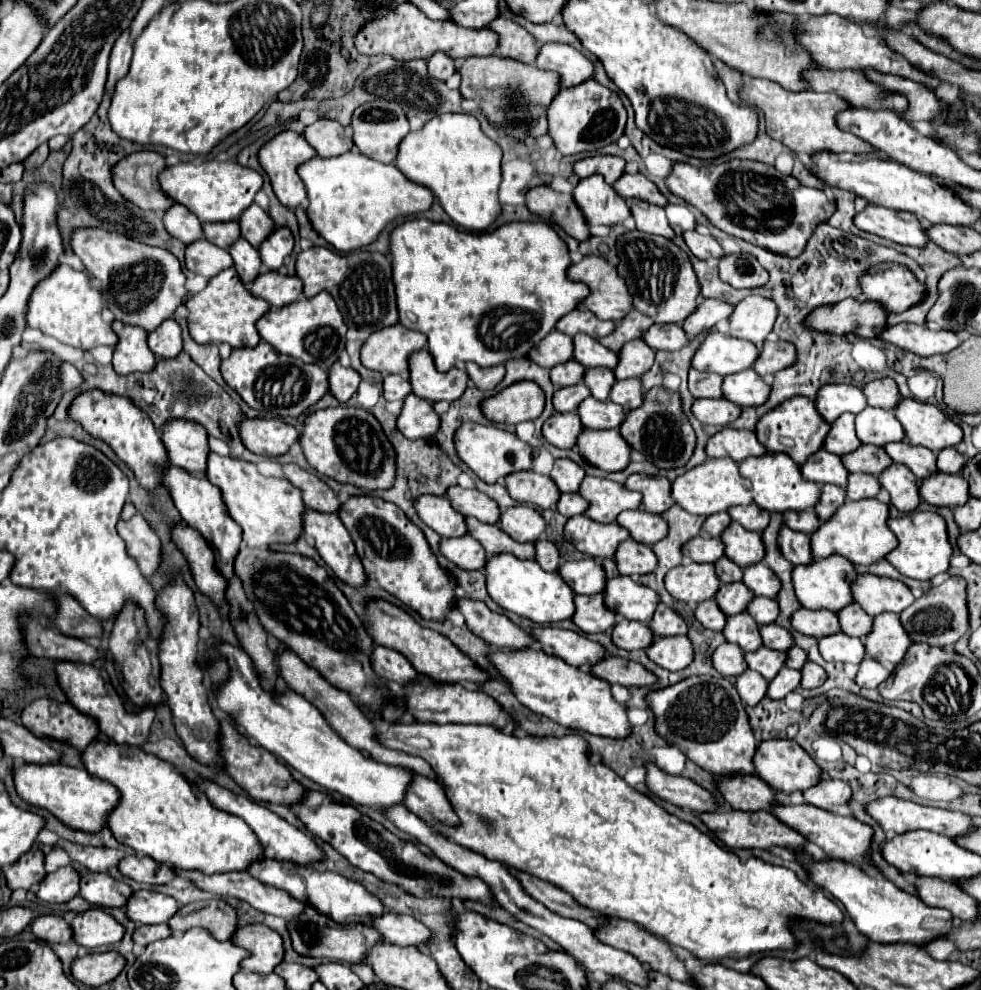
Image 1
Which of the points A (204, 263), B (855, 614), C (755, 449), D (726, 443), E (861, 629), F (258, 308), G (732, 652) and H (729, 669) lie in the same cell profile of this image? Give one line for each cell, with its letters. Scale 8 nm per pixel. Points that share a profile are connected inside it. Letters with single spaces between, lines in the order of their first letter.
A
B E
C D
F
G H

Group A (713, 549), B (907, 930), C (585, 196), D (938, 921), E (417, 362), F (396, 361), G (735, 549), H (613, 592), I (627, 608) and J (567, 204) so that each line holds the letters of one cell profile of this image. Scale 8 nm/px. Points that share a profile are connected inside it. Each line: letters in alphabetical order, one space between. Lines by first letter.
A
B D
C
E
F
G
H I
J

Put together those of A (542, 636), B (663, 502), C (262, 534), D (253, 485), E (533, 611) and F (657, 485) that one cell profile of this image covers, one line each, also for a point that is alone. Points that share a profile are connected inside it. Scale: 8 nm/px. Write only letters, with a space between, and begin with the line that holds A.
A
B F
C D
E

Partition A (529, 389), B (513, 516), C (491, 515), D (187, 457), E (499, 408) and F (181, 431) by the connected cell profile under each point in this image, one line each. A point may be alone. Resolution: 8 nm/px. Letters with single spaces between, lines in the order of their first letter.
A E
B
C
D F

